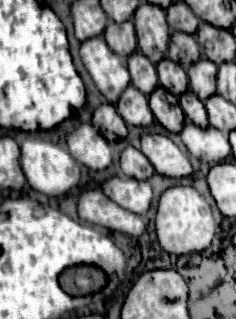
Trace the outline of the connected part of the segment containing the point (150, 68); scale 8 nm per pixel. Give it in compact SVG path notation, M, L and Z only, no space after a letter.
M137 50L135 54L131 54L127 58L127 68L131 74L133 86L137 90L141 90L145 96L149 96L153 92L153 88L157 88L159 76L157 76L155 64L147 56L141 56L141 50Z

